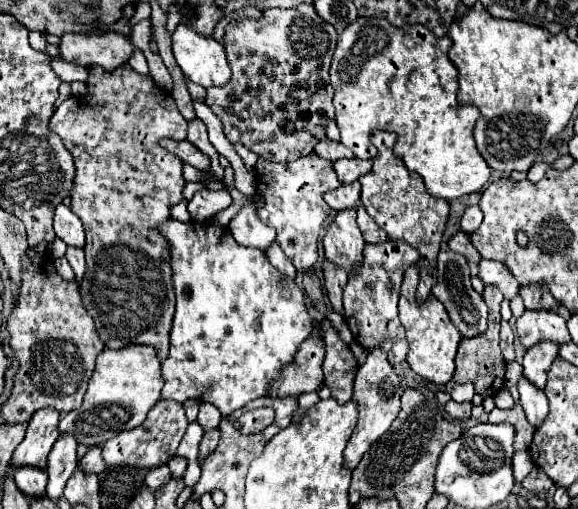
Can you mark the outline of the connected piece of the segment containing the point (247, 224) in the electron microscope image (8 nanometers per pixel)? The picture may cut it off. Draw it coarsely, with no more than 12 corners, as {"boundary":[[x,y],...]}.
{"boundary":[[253,203],[229,223],[237,243],[267,251],[275,243],[269,225],[257,219]]}

